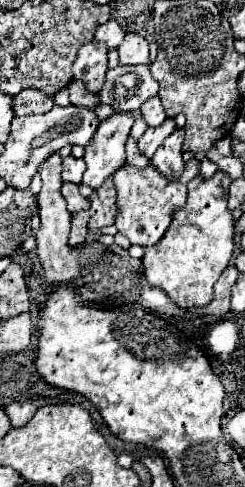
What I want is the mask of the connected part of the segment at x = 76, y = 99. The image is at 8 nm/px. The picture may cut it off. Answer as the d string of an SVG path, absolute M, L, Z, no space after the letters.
M72 81L72 83L68 85L68 89L70 89L70 103L72 103L72 105L92 107L92 109L94 109L94 107L100 103L98 95L96 95L96 93L90 93L90 91L86 89L86 85L82 85L82 83L78 83L78 81Z

